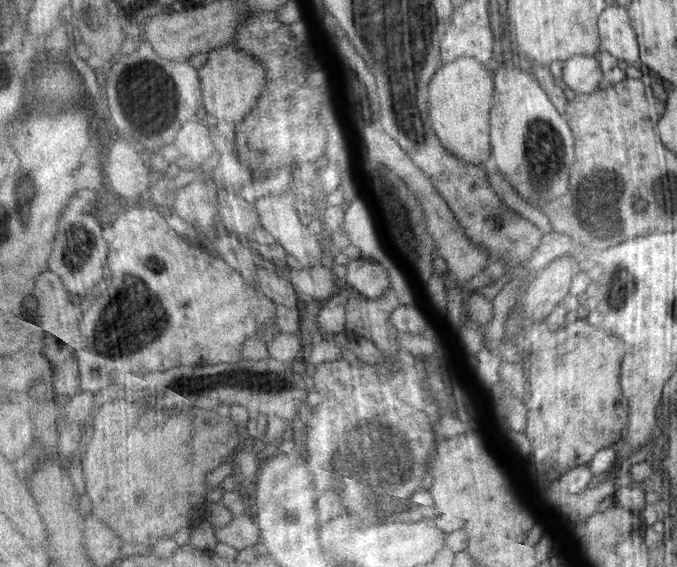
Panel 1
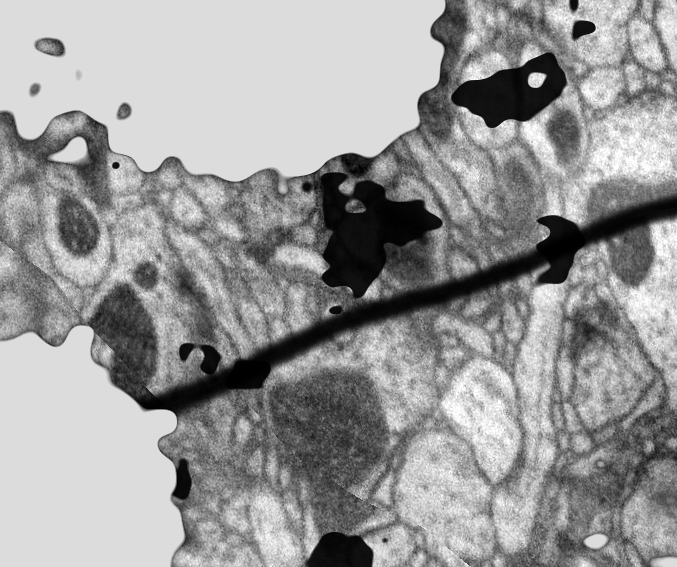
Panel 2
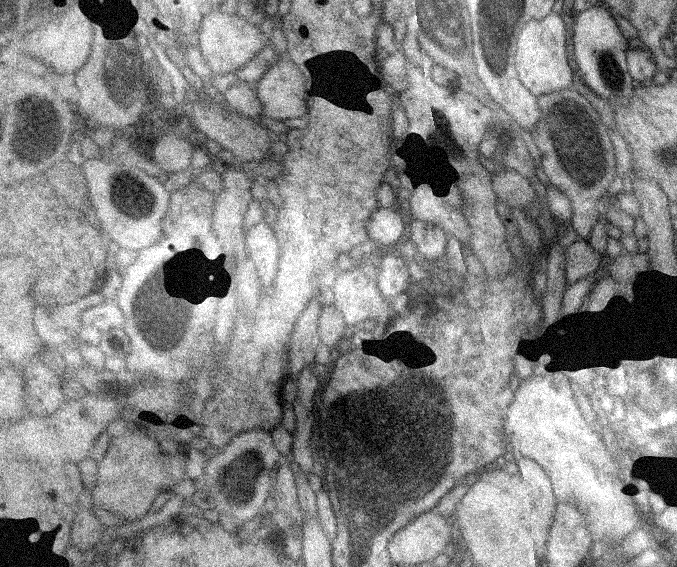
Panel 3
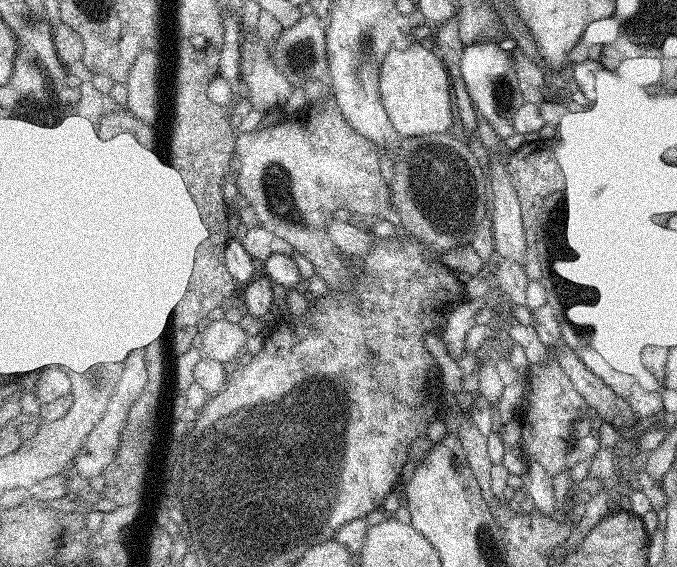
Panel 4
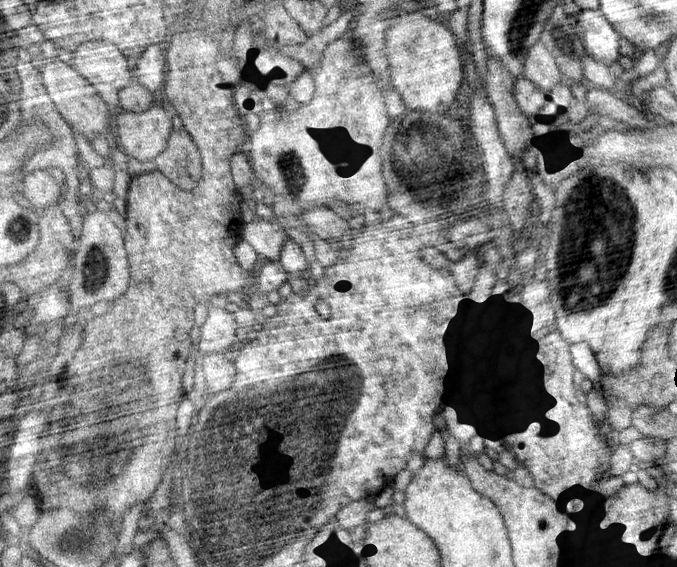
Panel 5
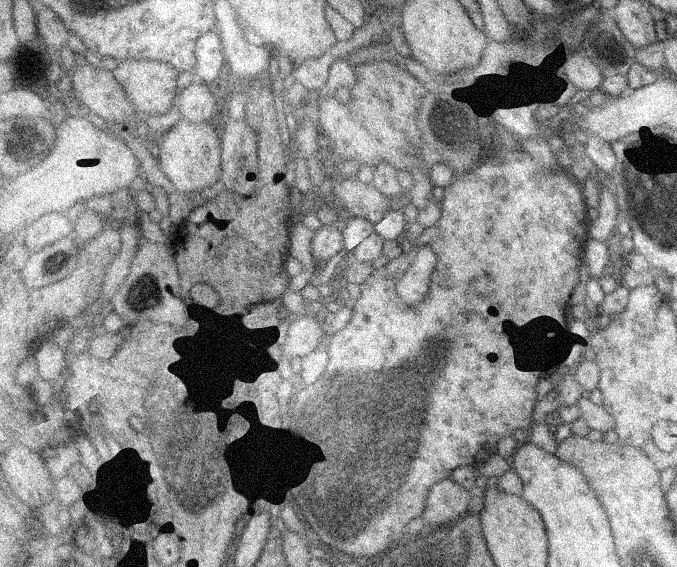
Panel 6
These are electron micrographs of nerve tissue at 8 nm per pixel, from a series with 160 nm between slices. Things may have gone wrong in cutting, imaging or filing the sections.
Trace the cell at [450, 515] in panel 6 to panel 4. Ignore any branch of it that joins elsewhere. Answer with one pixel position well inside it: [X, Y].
[329, 562]

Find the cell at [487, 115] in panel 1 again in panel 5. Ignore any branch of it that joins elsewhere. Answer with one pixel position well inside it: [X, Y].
[427, 66]

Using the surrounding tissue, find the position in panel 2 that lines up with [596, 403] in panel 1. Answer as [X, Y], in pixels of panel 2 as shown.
[629, 382]

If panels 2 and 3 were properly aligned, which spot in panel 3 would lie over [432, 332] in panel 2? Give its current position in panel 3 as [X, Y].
[497, 338]

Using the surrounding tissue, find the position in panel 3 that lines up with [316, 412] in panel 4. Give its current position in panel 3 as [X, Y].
[433, 388]

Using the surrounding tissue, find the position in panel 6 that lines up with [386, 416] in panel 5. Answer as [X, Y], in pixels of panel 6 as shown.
[483, 384]

